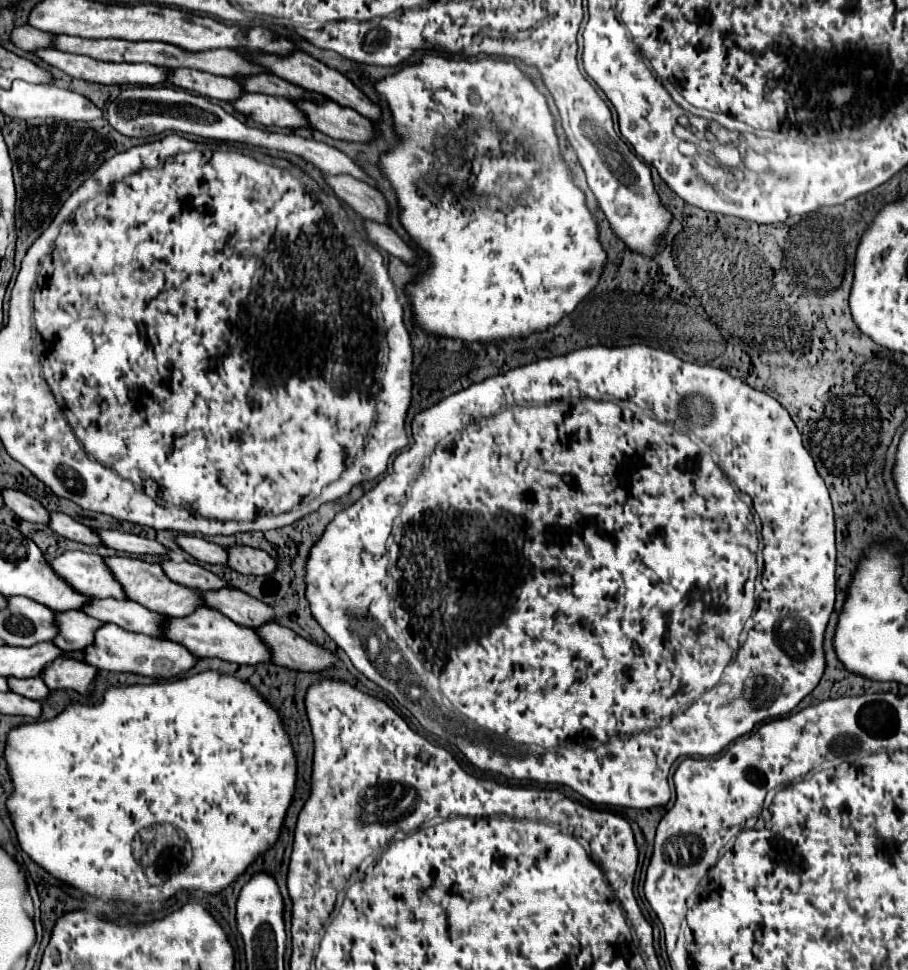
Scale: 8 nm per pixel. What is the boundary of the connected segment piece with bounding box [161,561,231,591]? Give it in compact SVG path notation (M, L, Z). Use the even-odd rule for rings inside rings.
M163 561L161 567L167 571L167 575L171 575L171 579L175 579L177 583L181 583L185 587L195 587L199 591L219 591L223 587L231 587L225 579L217 577L215 573L211 573L205 567L195 565L195 563Z

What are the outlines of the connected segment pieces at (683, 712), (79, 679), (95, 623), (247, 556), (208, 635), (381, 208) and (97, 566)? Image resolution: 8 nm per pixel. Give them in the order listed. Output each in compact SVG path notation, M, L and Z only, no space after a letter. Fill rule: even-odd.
M595 345L595 347L587 347L587 349L579 349L579 351L567 353L563 357L541 359L541 361L535 361L531 365L511 369L507 373L495 375L491 379L485 379L483 383L475 383L475 385L471 385L467 389L465 391L459 391L459 393L443 399L441 403L437 403L437 405L433 405L433 407L429 407L429 409L425 409L418 415L415 415L415 419L413 419L415 445L409 451L401 451L397 455L397 459L393 463L393 471L389 475L385 475L377 483L377 487L373 487L371 491L367 491L349 509L345 509L339 515L335 515L335 519L327 525L327 531L323 533L323 539L319 539L315 543L315 549L311 549L309 563L307 563L305 581L307 581L307 599L309 599L309 605L311 605L311 613L319 621L319 625L325 629L325 633L349 655L351 663L369 681L373 681L379 687L383 687L385 691L389 691L403 707L407 707L413 713L413 717L417 717L417 721L427 731L431 731L431 733L435 733L435 735L439 735L439 737L455 743L461 749L461 753L475 767L489 769L489 771L495 771L495 773L503 773L503 775L509 777L511 775L509 771L519 771L521 769L521 765L509 765L509 763L523 763L525 761L525 763L529 763L529 767L523 767L523 769L525 771L531 771L531 773L519 775L521 779L533 779L533 781L539 781L539 783L567 785L567 787L571 787L573 791L577 791L579 795L587 797L593 803L619 805L619 807L635 807L635 809L647 809L647 807L667 805L667 801L671 797L667 777L669 777L669 769L671 769L671 765L673 765L675 759L679 759L679 757L691 757L691 755L711 757L711 755L721 753L731 741L735 741L737 737L749 733L763 719L781 717L781 715L791 713L795 709L795 705L817 687L817 683L819 683L819 679L823 675L823 669L825 669L823 633L825 633L825 627L827 627L829 615L833 612L833 603L835 603L835 525L833 525L833 506L831 501L829 501L829 493L827 493L827 487L825 487L821 475L815 469L813 457L803 447L801 433L797 431L797 427L795 427L793 419L789 417L789 413L771 395L749 387L747 383L731 377L723 369L687 363L687 361L681 361L679 357L675 357L675 355L671 355L671 353L663 351L663 349L653 349L653 347L647 347L647 345L629 345L629 347ZM611 399L623 399L623 401L633 403L635 407L633 409L629 407L629 409L623 411L623 407L619 407L617 403L613 403ZM501 519L503 519L503 569L501 569ZM755 522L763 523L761 535L763 535L763 559L765 559L765 571L763 571L763 581L761 581L763 583L763 593L761 593L759 607L757 607L757 599L755 599L755 593L753 593L755 591L753 583L755 583L755 577L759 573L755 555L757 555L761 544L761 536ZM529 547L533 547L533 561L527 555L527 549ZM397 609L403 611L403 615L407 615L405 617L405 621L407 621L405 627L399 625L399 621L395 617ZM751 615L753 615L753 629L747 633L745 643L739 645L739 633L743 631L743 625L745 625L745 621ZM499 737L509 737L509 739L515 739L515 743L523 743L523 745L537 745L537 747L545 749L545 753L543 755L533 755L529 759L527 757L525 759L519 757L519 761L517 761L517 757L515 757L515 761L509 761L511 757L505 757L507 759L507 765L505 765L505 759L503 757L493 757L493 753L499 749Z
M55 659L47 671L43 671L43 681L49 689L73 689L79 695L89 697L95 677L99 673L97 667L89 663L79 663L73 659Z
M65 611L59 613L59 639L55 639L57 647L63 651L79 651L93 643L95 631L105 623L85 615L83 611Z
M229 547L229 567L243 575L269 575L277 569L277 561L263 549Z
M197 611L197 615L187 615L183 619L171 617L171 631L167 631L167 639L183 643L189 651L195 651L199 657L217 657L237 665L259 665L271 663L271 649L263 643L253 627L239 625L225 617L219 611Z
M327 175L327 183L331 185L331 189L339 199L351 205L367 221L375 221L383 225L389 223L389 203L377 189L359 183L349 175L337 175L337 177Z
M67 551L53 559L51 565L59 575L63 575L63 579L67 579L67 583L71 583L71 587L79 587L79 591L87 591L87 595L95 595L95 599L127 599L121 583L105 565L101 555Z

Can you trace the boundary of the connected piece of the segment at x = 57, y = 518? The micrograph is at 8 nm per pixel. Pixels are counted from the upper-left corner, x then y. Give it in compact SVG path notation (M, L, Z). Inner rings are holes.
M51 513L49 527L53 531L57 531L59 535L63 535L65 539L73 539L73 541L79 541L79 543L85 543L85 545L103 545L101 537L97 535L95 529L85 527L83 523L71 519L65 513Z

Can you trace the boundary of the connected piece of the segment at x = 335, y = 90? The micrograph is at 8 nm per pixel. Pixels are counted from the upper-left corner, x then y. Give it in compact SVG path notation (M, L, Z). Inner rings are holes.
M293 53L289 57L275 57L275 55L247 55L247 59L251 61L257 61L257 63L263 63L263 67L271 67L271 73L275 73L277 77L283 77L291 83L301 83L301 87L305 89L311 89L311 91L317 91L317 93L323 93L327 95L331 101L339 103L339 105L345 105L345 107L351 107L355 109L357 113L361 113L363 117L371 119L371 121L381 121L381 107L377 103L373 103L371 99L367 99L367 95L363 91L359 91L345 75L341 75L339 71L327 67L325 63L313 59L311 55L307 53Z

